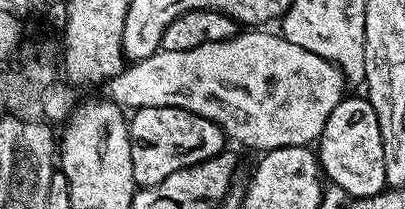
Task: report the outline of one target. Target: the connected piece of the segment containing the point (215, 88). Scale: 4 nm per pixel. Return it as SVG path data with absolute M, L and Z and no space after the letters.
M249 28L233 38L187 52L159 49L109 79L107 97L133 112L174 106L203 116L214 122L226 139L234 138L256 152L309 146L320 139L327 116L346 97L347 79L323 56L267 31Z

